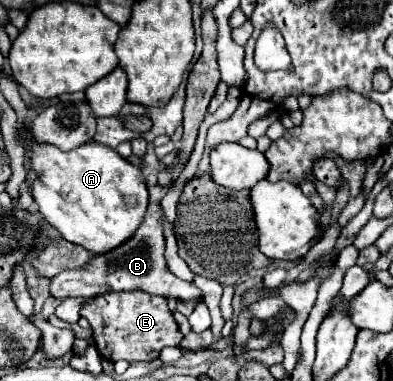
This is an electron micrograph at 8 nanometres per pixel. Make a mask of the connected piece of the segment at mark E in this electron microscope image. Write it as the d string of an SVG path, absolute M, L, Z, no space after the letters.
M145 291L103 293L81 309L81 317L85 317L93 329L97 351L103 359L109 359L111 363L121 359L125 359L127 363L155 361L159 359L163 347L179 345L183 339L165 297L149 295Z

